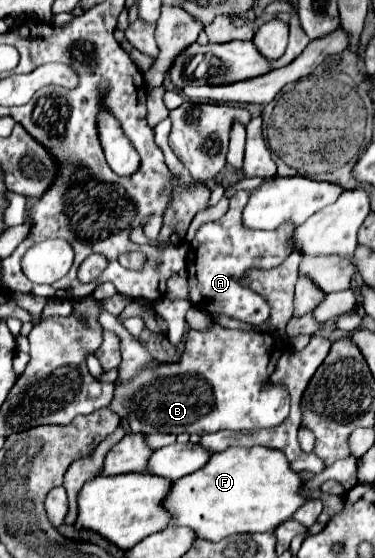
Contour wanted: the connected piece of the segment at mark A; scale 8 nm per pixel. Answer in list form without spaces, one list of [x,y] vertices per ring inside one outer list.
[[[238,191],[230,199],[230,209],[222,219],[198,227],[188,249],[188,291],[190,303],[210,315],[220,313],[236,321],[260,325],[270,317],[270,305],[262,295],[242,285],[242,277],[250,269],[278,267],[278,263],[292,253],[290,247],[286,247],[286,239],[290,239],[294,225],[284,223],[278,231],[250,231],[250,227],[242,227],[242,207],[246,207],[248,197],[248,191]]]

